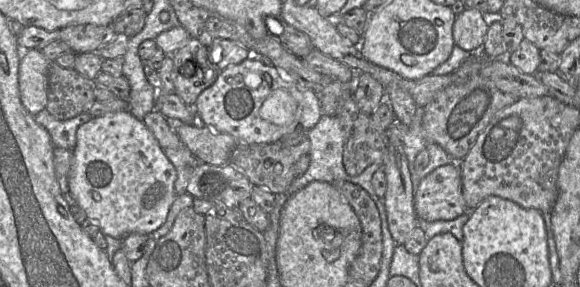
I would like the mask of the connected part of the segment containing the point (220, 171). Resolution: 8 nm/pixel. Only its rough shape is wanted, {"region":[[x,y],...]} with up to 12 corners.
{"region":[[200,163],[188,182],[196,199],[238,208],[249,179],[230,163]]}

